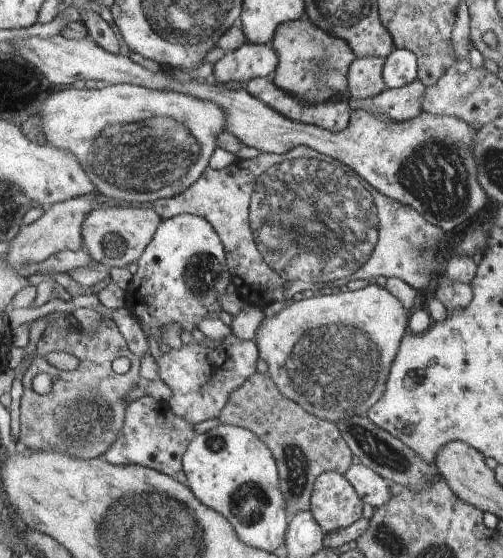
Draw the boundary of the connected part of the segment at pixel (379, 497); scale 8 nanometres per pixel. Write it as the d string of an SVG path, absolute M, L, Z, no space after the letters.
M362 463L352 465L345 477L355 486L364 503L372 505L375 509L386 505L392 499L392 483L383 474L376 473L372 467Z

